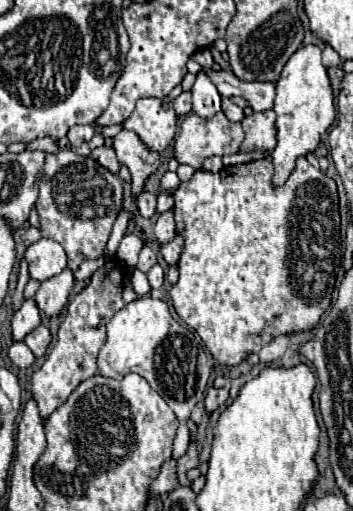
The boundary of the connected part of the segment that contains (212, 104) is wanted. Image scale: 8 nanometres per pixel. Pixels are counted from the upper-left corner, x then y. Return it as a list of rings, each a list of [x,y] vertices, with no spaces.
[[[198,75],[192,87],[192,111],[200,117],[212,117],[220,111],[220,93],[206,75]]]

